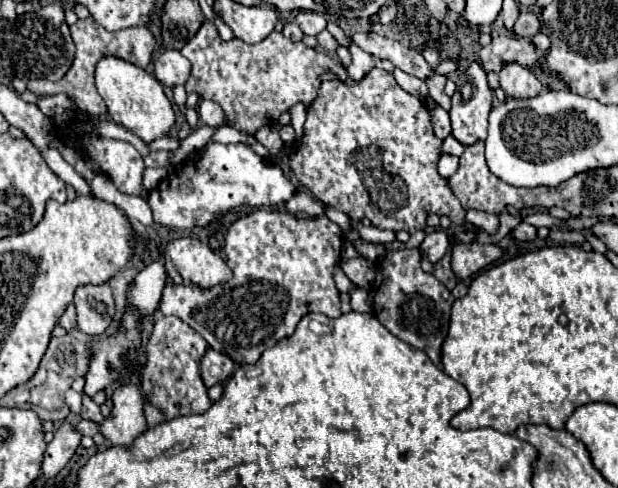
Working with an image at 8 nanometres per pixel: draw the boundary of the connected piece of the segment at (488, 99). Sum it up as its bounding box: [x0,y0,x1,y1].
[451,63,493,145]

